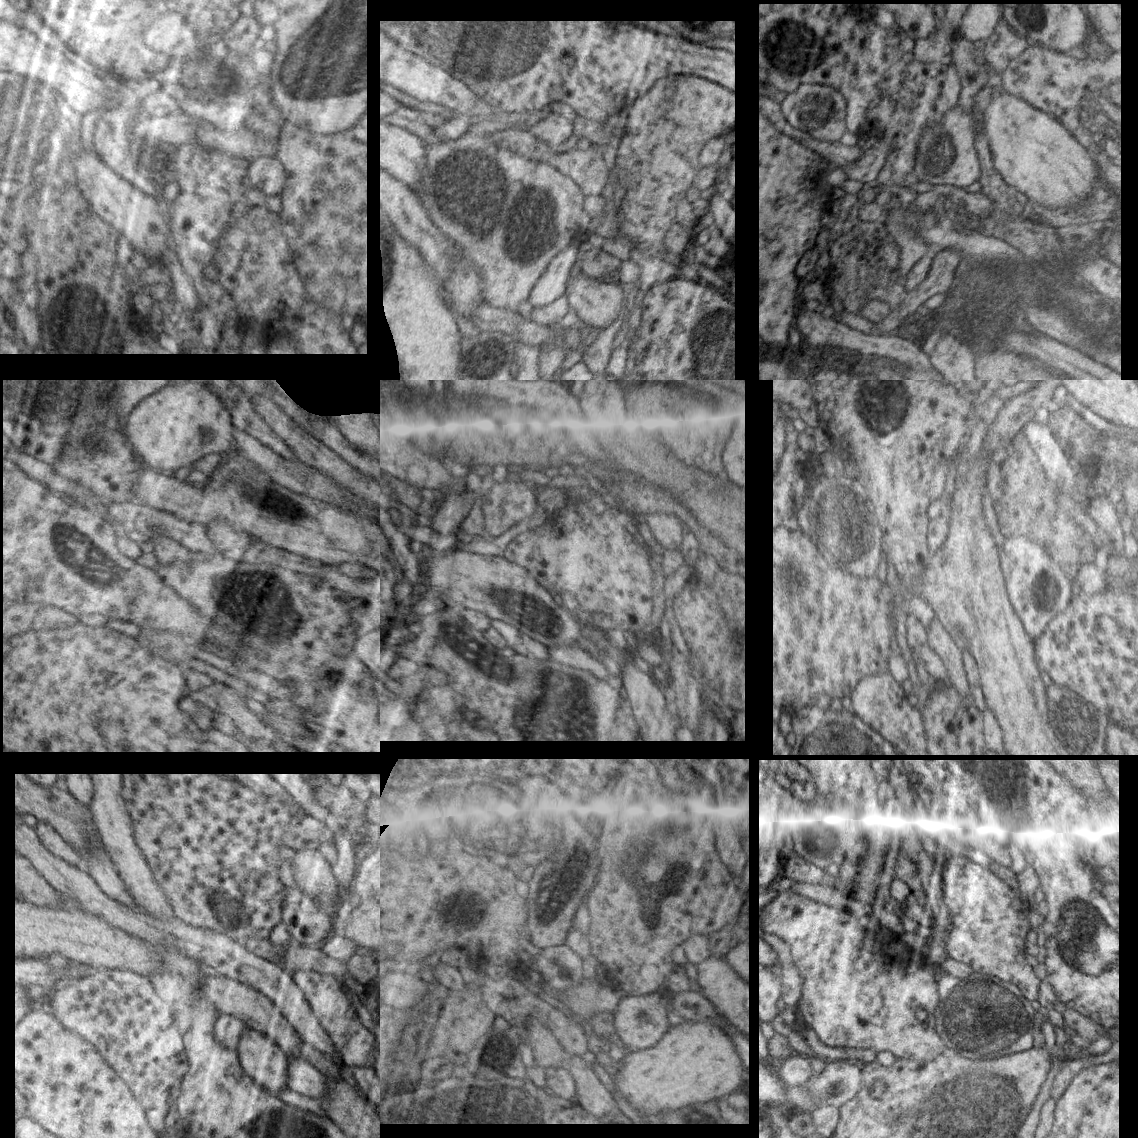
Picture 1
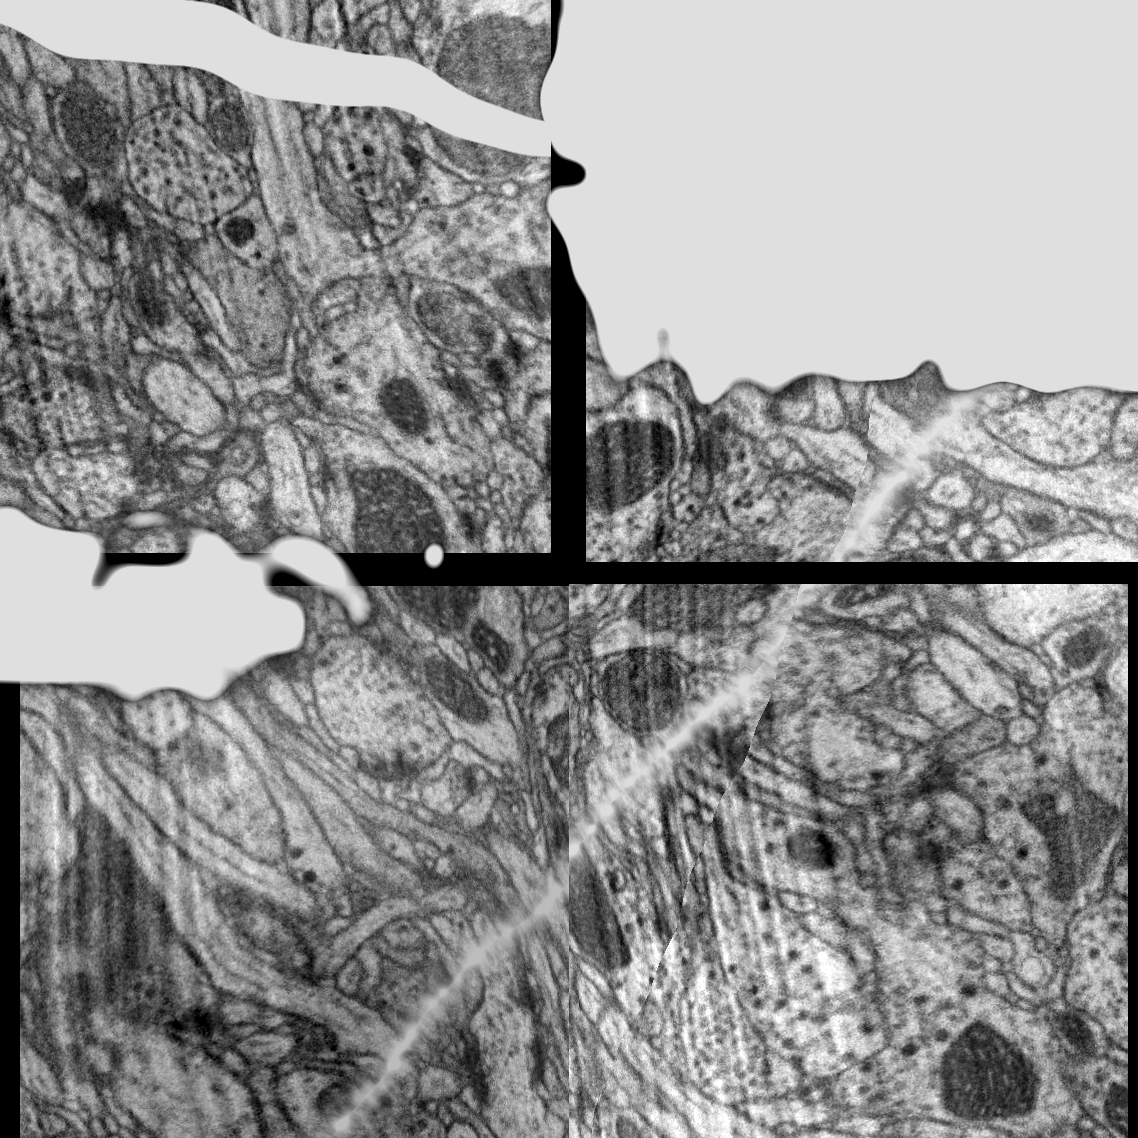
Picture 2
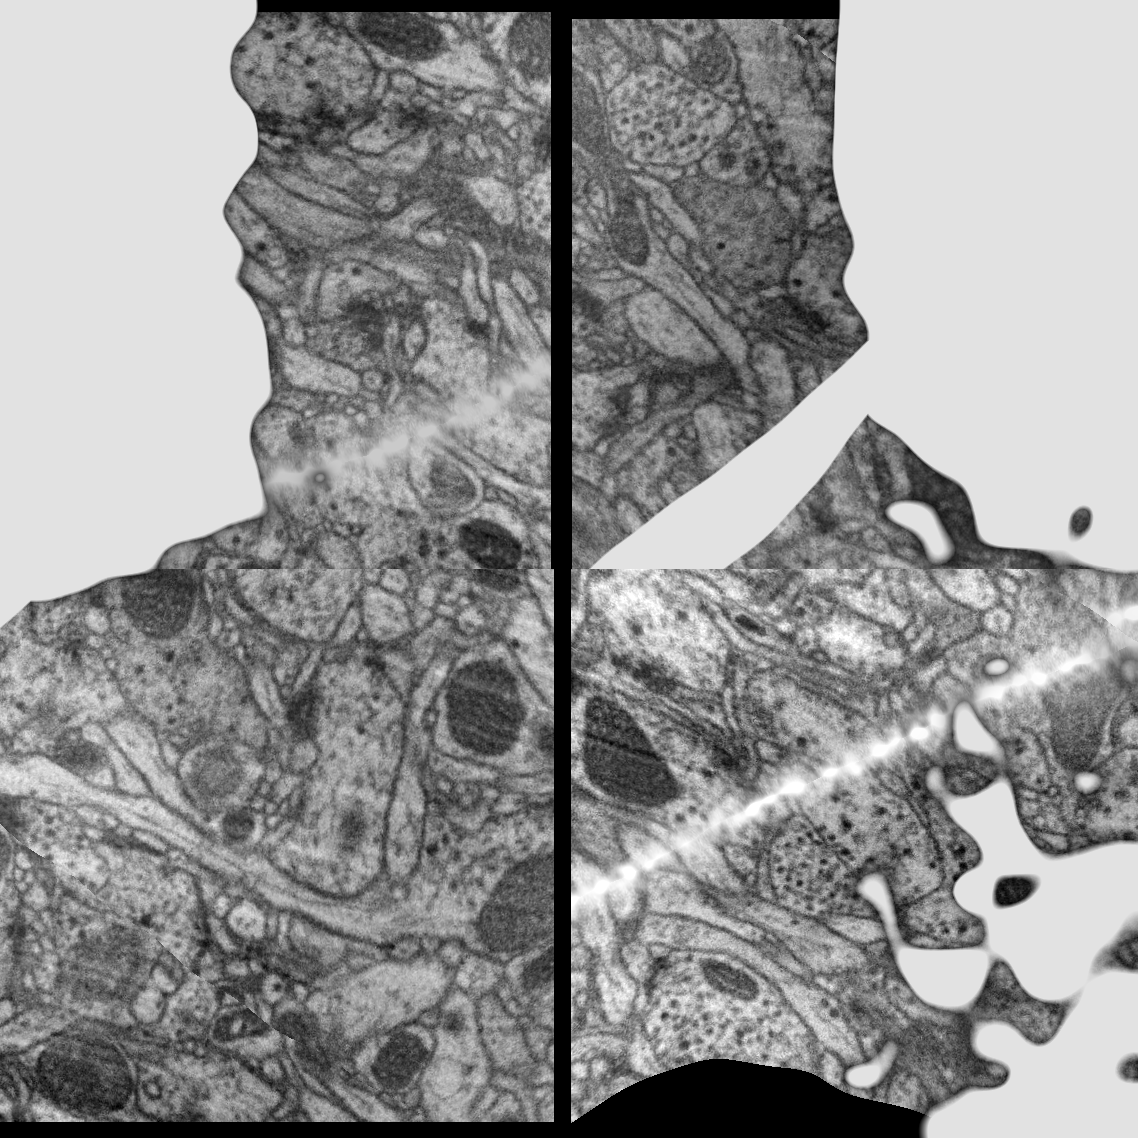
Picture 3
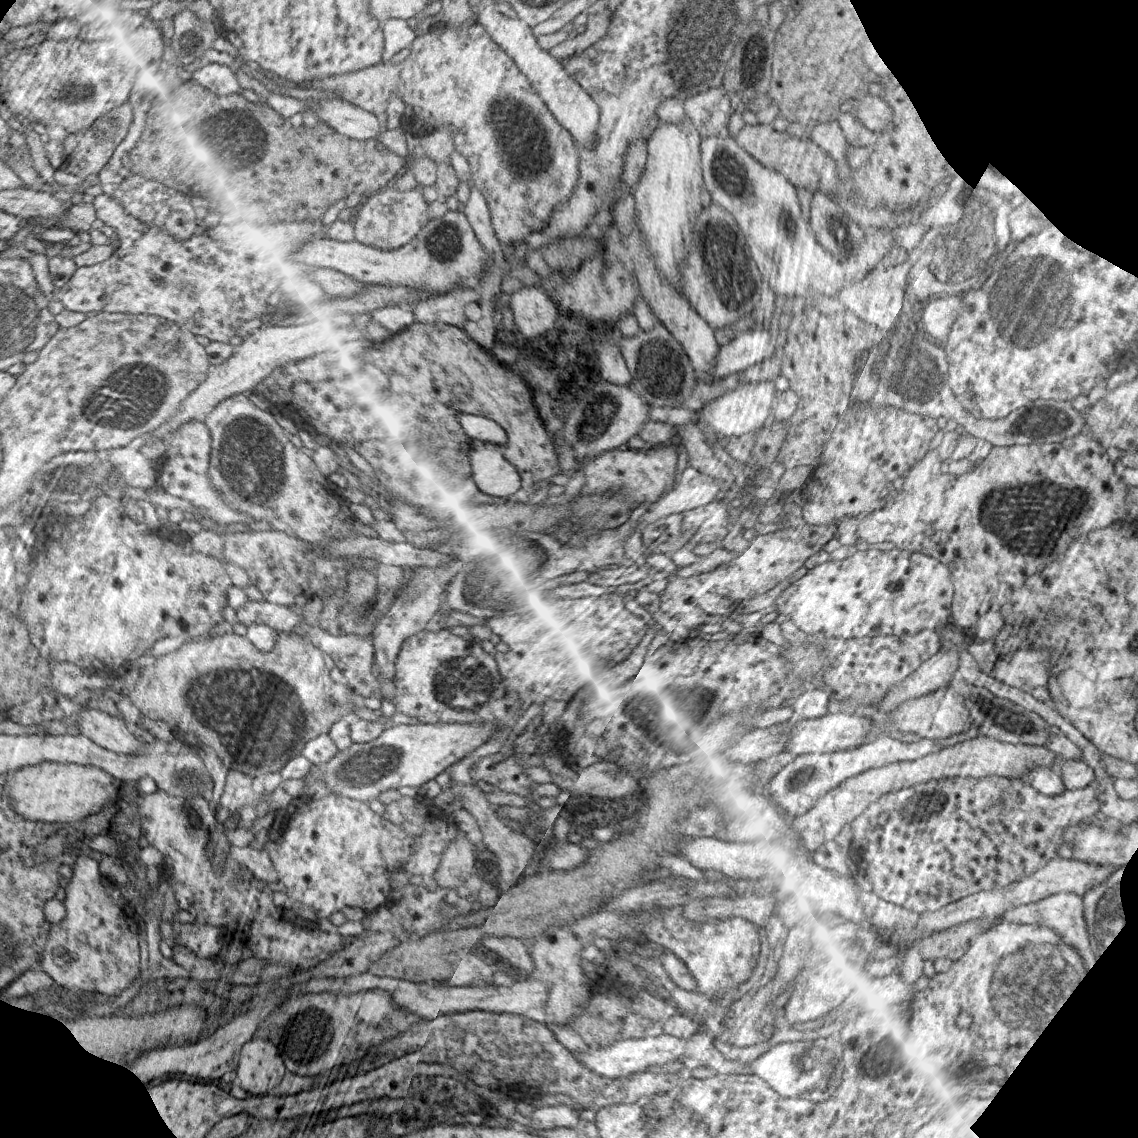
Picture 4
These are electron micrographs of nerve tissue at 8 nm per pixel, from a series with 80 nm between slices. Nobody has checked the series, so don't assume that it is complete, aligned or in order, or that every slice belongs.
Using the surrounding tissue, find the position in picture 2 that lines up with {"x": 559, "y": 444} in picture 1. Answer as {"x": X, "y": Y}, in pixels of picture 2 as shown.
{"x": 382, "y": 824}

